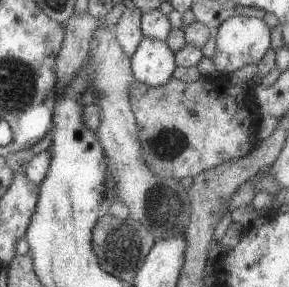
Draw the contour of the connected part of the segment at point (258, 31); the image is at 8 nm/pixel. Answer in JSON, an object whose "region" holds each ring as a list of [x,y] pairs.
{"region":[[[232,16],[214,31],[216,48],[212,64],[216,72],[228,75],[258,63],[270,46],[270,29],[262,19]]]}

